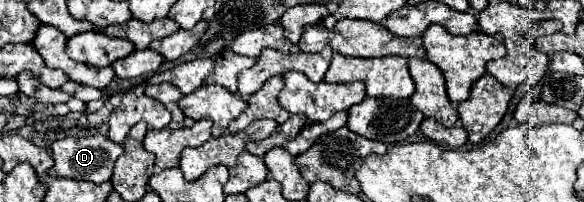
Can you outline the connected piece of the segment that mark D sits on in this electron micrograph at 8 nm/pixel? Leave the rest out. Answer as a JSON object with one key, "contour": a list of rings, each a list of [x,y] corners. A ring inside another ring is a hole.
{"contour":[[[68,136],[62,140],[56,140],[56,144],[50,146],[52,156],[54,156],[54,166],[48,170],[52,176],[62,176],[62,178],[74,178],[74,180],[90,180],[94,184],[108,182],[112,178],[114,162],[122,154],[122,146],[114,144],[106,136]]]}

